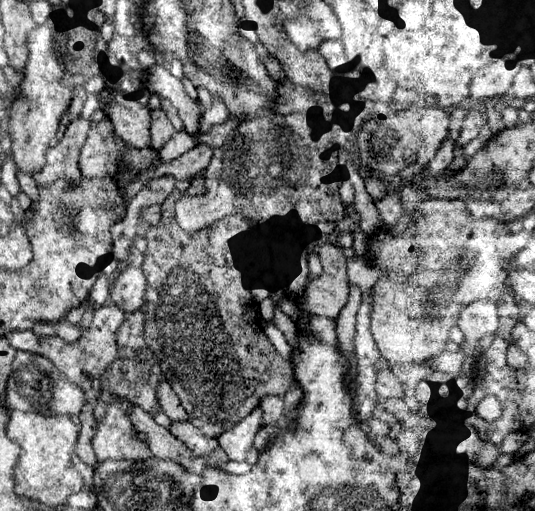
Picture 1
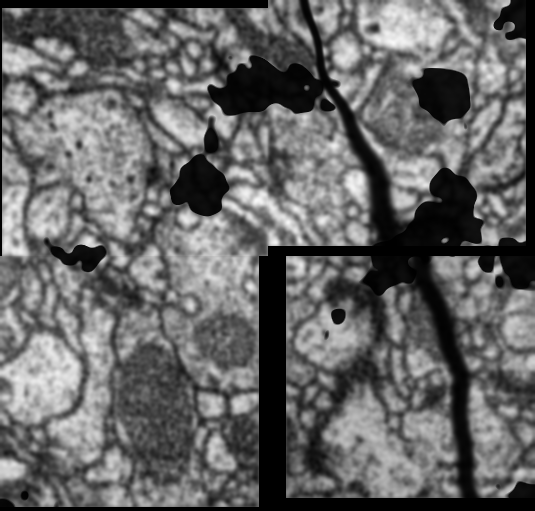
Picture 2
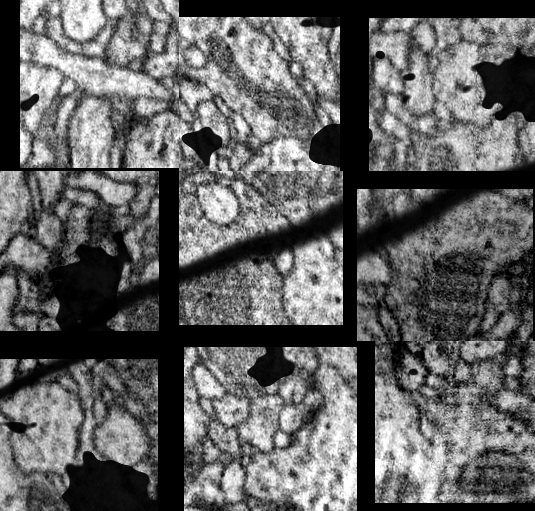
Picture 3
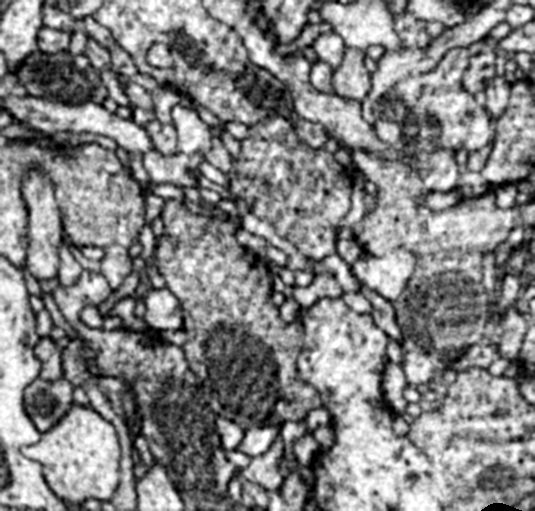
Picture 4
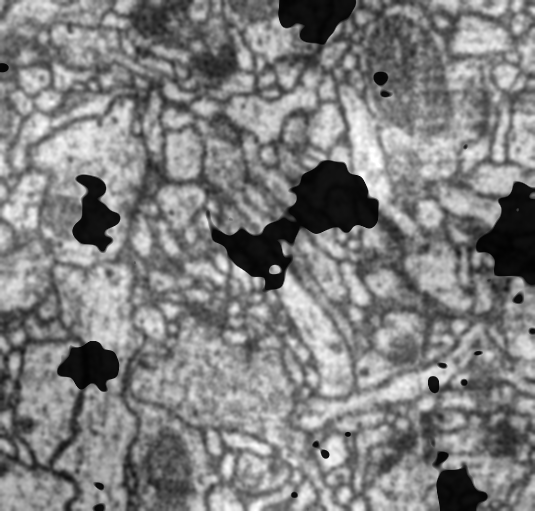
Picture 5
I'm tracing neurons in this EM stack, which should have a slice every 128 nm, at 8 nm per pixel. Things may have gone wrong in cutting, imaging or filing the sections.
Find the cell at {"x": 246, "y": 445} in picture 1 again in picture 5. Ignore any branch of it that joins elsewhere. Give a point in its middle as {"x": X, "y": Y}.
{"x": 225, "y": 508}

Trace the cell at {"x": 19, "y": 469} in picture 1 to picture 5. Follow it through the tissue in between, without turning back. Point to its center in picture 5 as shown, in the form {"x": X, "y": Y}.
{"x": 53, "y": 378}

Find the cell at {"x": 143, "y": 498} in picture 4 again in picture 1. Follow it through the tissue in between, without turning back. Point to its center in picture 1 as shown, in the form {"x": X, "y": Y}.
{"x": 113, "y": 439}

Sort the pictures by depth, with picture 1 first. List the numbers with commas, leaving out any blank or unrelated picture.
1, 3, 4, 2, 5

